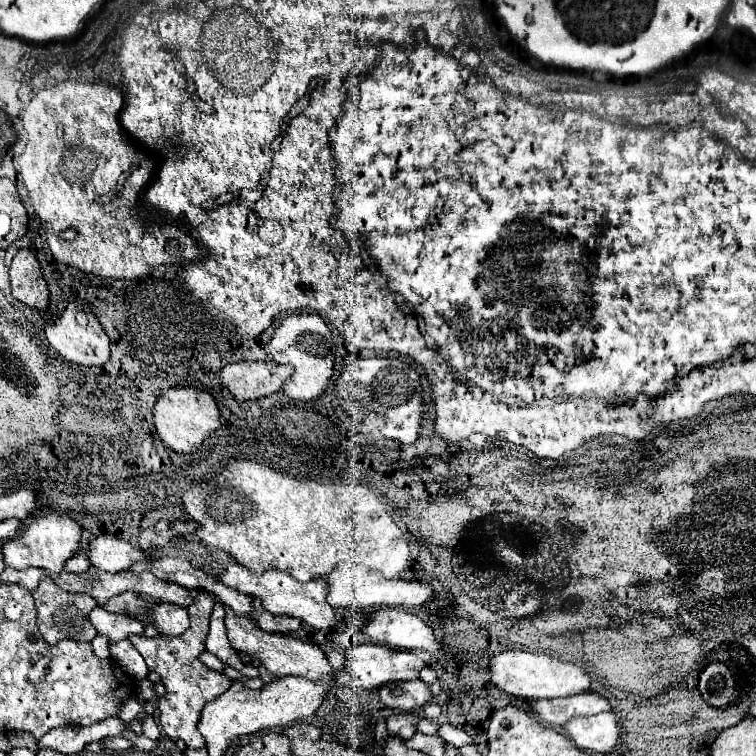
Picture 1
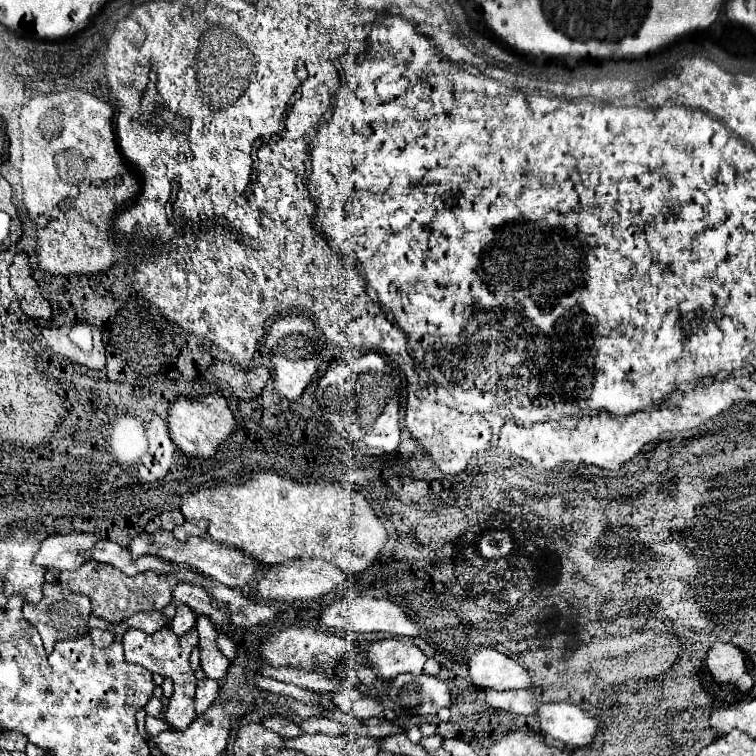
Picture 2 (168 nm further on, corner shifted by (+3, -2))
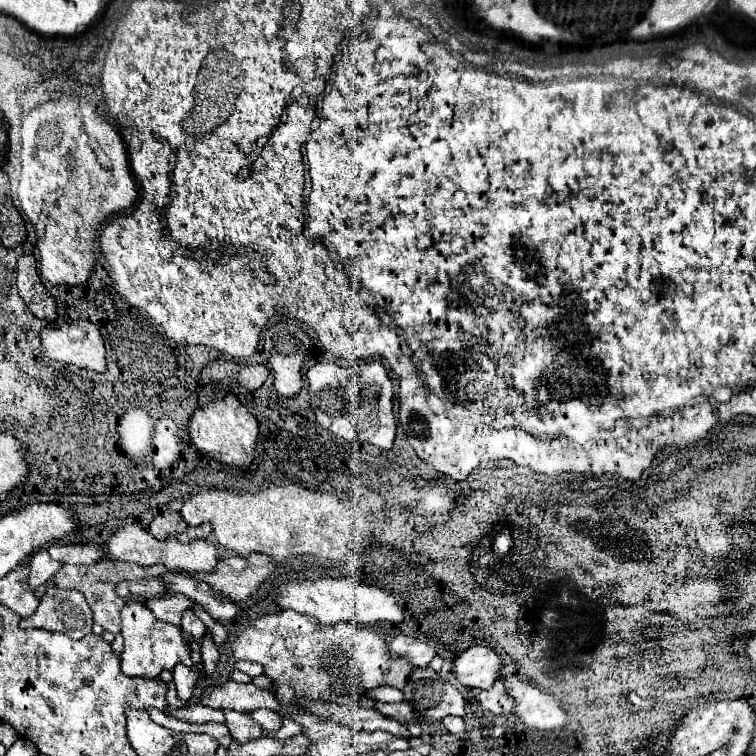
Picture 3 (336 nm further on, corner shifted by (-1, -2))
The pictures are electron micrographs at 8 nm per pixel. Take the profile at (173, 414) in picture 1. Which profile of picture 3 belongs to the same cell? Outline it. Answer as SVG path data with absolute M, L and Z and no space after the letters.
M227 394L225 398L207 404L205 408L197 410L191 416L191 420L189 420L189 438L197 446L197 450L211 456L213 460L244 470L249 467L251 460L253 460L253 448L255 448L255 442L257 442L257 436L259 436L257 426L259 426L257 420L237 400L237 396Z

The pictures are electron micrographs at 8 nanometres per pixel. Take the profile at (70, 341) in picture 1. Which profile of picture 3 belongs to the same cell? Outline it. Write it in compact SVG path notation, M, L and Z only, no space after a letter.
M79 320L61 328L43 328L41 346L53 360L105 372L105 342L93 322Z

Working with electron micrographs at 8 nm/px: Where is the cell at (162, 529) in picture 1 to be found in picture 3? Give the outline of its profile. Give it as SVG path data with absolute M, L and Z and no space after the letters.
M129 524L123 526L121 530L117 530L107 544L103 544L103 548L107 550L107 556L113 560L123 560L123 562L133 562L139 566L153 566L153 564L163 564L169 572L187 572L187 574L195 574L195 572L213 572L217 560L223 560L219 548L215 544L209 544L207 540L193 540L187 544L181 544L177 538L169 536L165 540L157 540L153 534L149 534L147 530L143 530L141 526Z

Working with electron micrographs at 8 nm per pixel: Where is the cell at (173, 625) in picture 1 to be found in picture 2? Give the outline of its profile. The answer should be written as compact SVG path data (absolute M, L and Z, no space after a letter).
M179 604L177 606L177 614L171 620L171 628L173 628L173 632L177 636L183 636L185 632L189 632L195 626L195 620L197 620L197 614L193 614L193 610L189 606Z

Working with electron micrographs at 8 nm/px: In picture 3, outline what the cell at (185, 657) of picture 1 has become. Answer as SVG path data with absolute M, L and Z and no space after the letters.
M135 602L125 604L121 610L123 628L121 634L125 638L123 654L121 654L121 670L127 676L143 676L143 678L157 678L163 670L173 670L177 664L185 664L187 668L193 668L195 662L191 658L191 646L183 638L183 632L179 626L159 622L145 606L139 606Z

